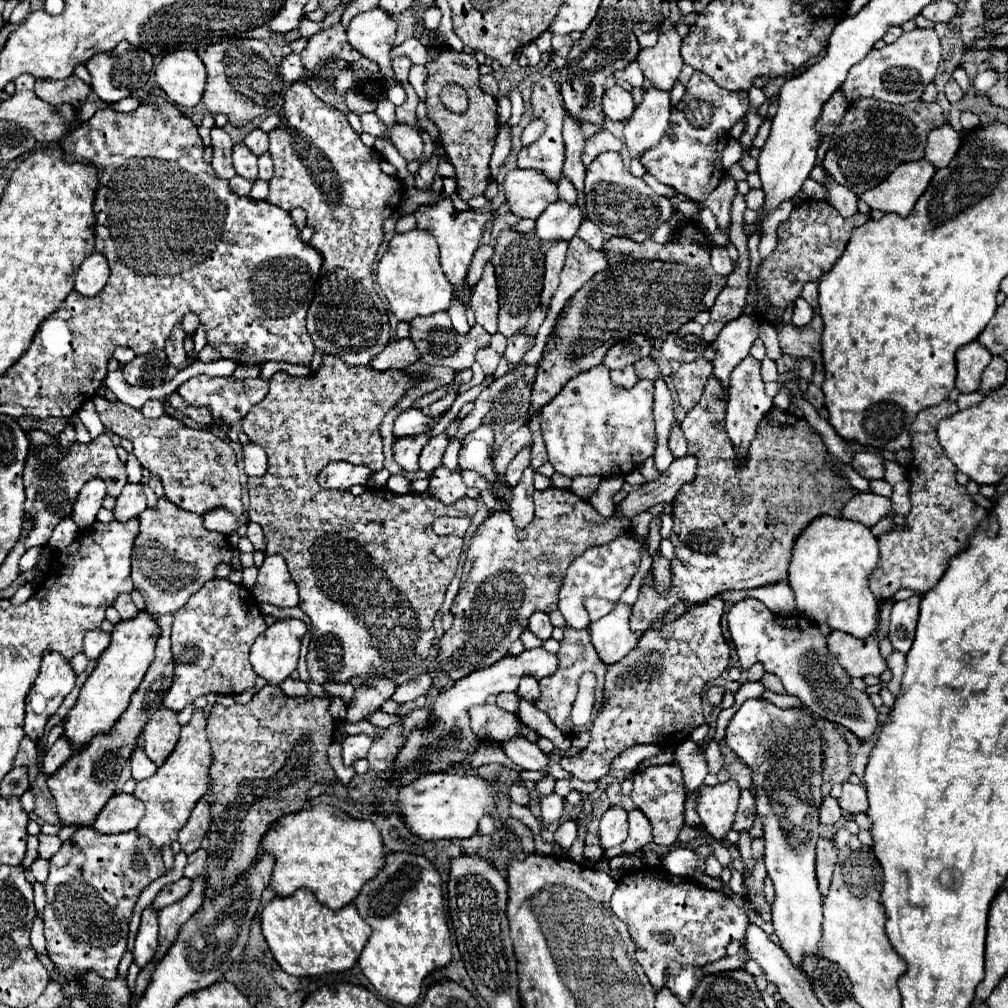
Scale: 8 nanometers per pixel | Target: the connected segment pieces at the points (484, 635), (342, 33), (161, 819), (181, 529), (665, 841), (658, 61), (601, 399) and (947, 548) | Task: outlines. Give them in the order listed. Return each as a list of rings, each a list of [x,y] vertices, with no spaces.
[[[554,486],[538,492],[540,498],[536,498],[536,513],[534,519],[524,530],[518,530],[512,524],[512,518],[508,512],[490,512],[488,518],[478,528],[476,536],[470,540],[468,546],[468,566],[464,568],[460,592],[450,608],[454,616],[452,628],[442,636],[438,642],[438,656],[436,664],[438,670],[448,674],[450,680],[460,680],[474,670],[488,668],[496,664],[500,658],[508,654],[510,644],[522,634],[522,630],[528,626],[528,618],[532,612],[552,612],[558,608],[558,592],[560,584],[564,580],[564,572],[568,570],[568,564],[576,560],[576,556],[582,556],[592,546],[602,546],[612,542],[620,532],[630,530],[628,518],[604,518],[600,516],[588,500],[578,498],[572,490],[560,490]]]
[[[342,24],[324,28],[318,34],[314,34],[312,38],[308,38],[308,46],[300,56],[302,56],[304,68],[308,72],[320,70],[326,62],[326,56],[332,56],[332,60],[338,60],[338,58],[348,60],[350,64],[354,64],[358,58],[362,58],[360,52],[356,52],[354,48],[348,46],[346,30]]]
[[[196,708],[192,712],[190,722],[182,726],[180,740],[170,758],[164,762],[164,766],[158,768],[152,778],[136,784],[134,796],[146,804],[146,816],[140,820],[135,831],[140,836],[146,836],[156,848],[170,846],[178,838],[178,832],[184,828],[184,824],[188,822],[196,802],[208,792],[210,766],[212,766],[212,752],[206,734],[206,716],[202,708]]]
[[[160,498],[156,510],[148,508],[140,514],[140,536],[134,542],[134,554],[132,554],[132,582],[134,582],[134,588],[142,594],[148,612],[174,614],[188,602],[188,598],[194,592],[198,592],[208,580],[212,580],[214,568],[220,562],[230,564],[230,556],[232,556],[232,550],[224,534],[208,532],[198,514],[180,510],[170,500]]]
[[[676,762],[662,764],[662,766],[648,766],[644,770],[636,770],[632,782],[634,782],[634,788],[630,798],[636,804],[636,808],[642,810],[644,816],[650,820],[654,842],[658,846],[672,846],[678,838],[678,832],[684,826],[686,790],[684,790],[684,778],[682,778],[680,766]]]
[[[670,18],[664,20],[658,44],[652,48],[642,48],[636,62],[640,64],[644,78],[650,80],[660,90],[670,90],[684,66],[680,56],[680,44],[682,38],[674,28],[674,22]]]
[[[600,364],[572,378],[560,394],[544,406],[540,428],[548,460],[564,476],[626,476],[654,454],[654,384],[638,380],[630,390],[612,386],[610,371]]]
[[[944,400],[932,408],[922,410],[912,422],[912,452],[922,450],[922,462],[912,466],[910,478],[910,514],[906,518],[908,530],[896,526],[892,532],[878,538],[880,560],[876,570],[868,578],[868,586],[876,600],[892,598],[900,588],[912,588],[920,594],[928,592],[948,568],[948,560],[956,556],[966,544],[974,528],[988,518],[988,510],[976,506],[966,486],[956,482],[956,466],[946,458],[944,448],[938,442],[936,426],[940,420],[956,414],[956,402]]]

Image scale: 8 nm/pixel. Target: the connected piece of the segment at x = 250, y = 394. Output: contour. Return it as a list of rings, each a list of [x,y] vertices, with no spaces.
[[[194,376],[178,388],[178,394],[190,402],[192,406],[210,406],[214,424],[236,424],[240,422],[252,406],[264,400],[268,392],[268,380],[232,380],[232,378],[210,378],[210,376]]]

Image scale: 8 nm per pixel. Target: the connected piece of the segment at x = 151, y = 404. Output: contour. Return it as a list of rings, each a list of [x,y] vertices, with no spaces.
[[[148,400],[148,402],[140,408],[140,412],[142,412],[146,418],[160,418],[160,416],[164,414],[164,406],[162,406],[160,400]]]

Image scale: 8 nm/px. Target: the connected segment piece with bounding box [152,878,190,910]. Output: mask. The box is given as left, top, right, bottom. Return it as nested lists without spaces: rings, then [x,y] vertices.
[[[180,878],[180,880],[168,884],[166,888],[162,888],[162,890],[158,892],[158,896],[152,900],[152,908],[154,908],[154,910],[162,910],[164,906],[174,904],[176,900],[184,898],[184,894],[186,894],[188,890],[190,890],[190,880],[188,880],[188,878]]]

